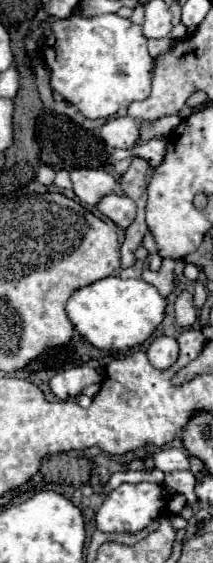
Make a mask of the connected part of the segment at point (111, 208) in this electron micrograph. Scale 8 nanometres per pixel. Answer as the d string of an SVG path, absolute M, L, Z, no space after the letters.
M107 194L97 204L99 212L109 216L119 228L127 228L135 220L135 202L129 196Z

